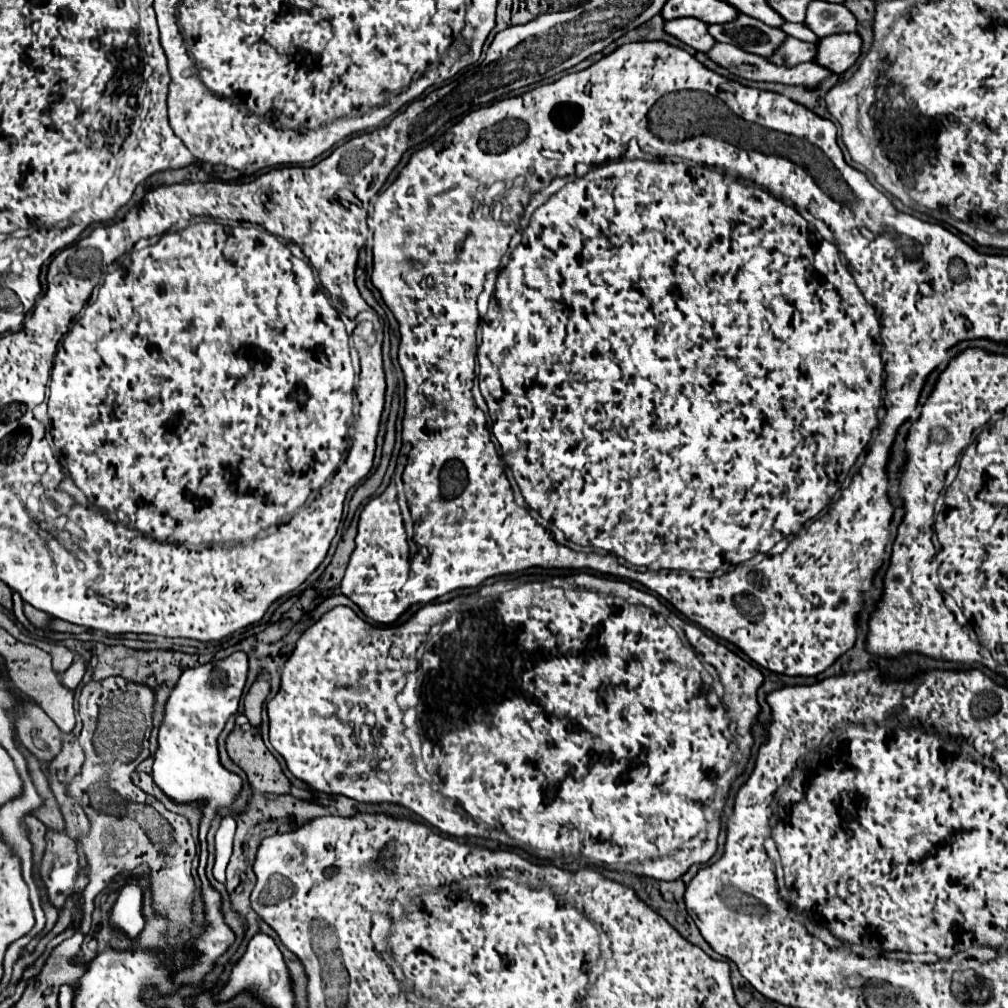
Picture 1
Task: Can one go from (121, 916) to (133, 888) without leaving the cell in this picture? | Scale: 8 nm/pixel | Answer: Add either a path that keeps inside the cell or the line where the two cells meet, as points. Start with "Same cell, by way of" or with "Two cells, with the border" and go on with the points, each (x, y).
Same cell, by way of (129, 902)

